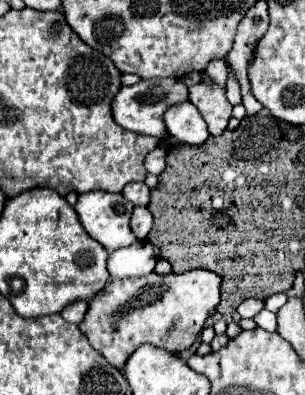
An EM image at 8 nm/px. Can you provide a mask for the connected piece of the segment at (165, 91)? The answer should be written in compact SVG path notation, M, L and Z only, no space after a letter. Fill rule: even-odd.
M151 78L151 80L143 80L135 86L127 86L121 88L113 102L111 102L111 114L113 120L135 134L147 134L147 136L155 136L155 138L165 138L167 132L163 130L163 112L165 108L185 102L187 100L187 86L181 80L173 80L173 78Z

